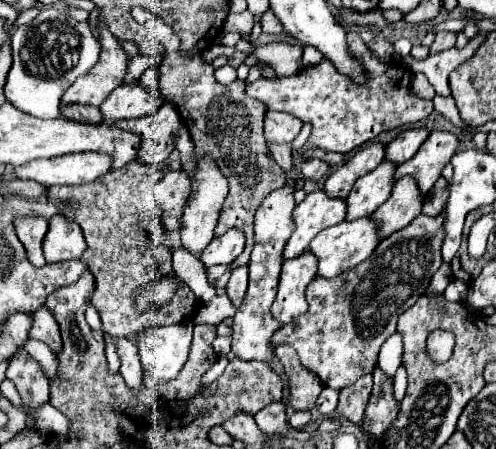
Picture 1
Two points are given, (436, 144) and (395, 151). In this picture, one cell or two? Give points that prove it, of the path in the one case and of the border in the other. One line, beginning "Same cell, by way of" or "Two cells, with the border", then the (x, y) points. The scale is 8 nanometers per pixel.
Two cells, with the border (397, 165), (403, 165), (404, 162), (410, 160), (418, 152), (420, 146), (426, 142), (431, 131)

